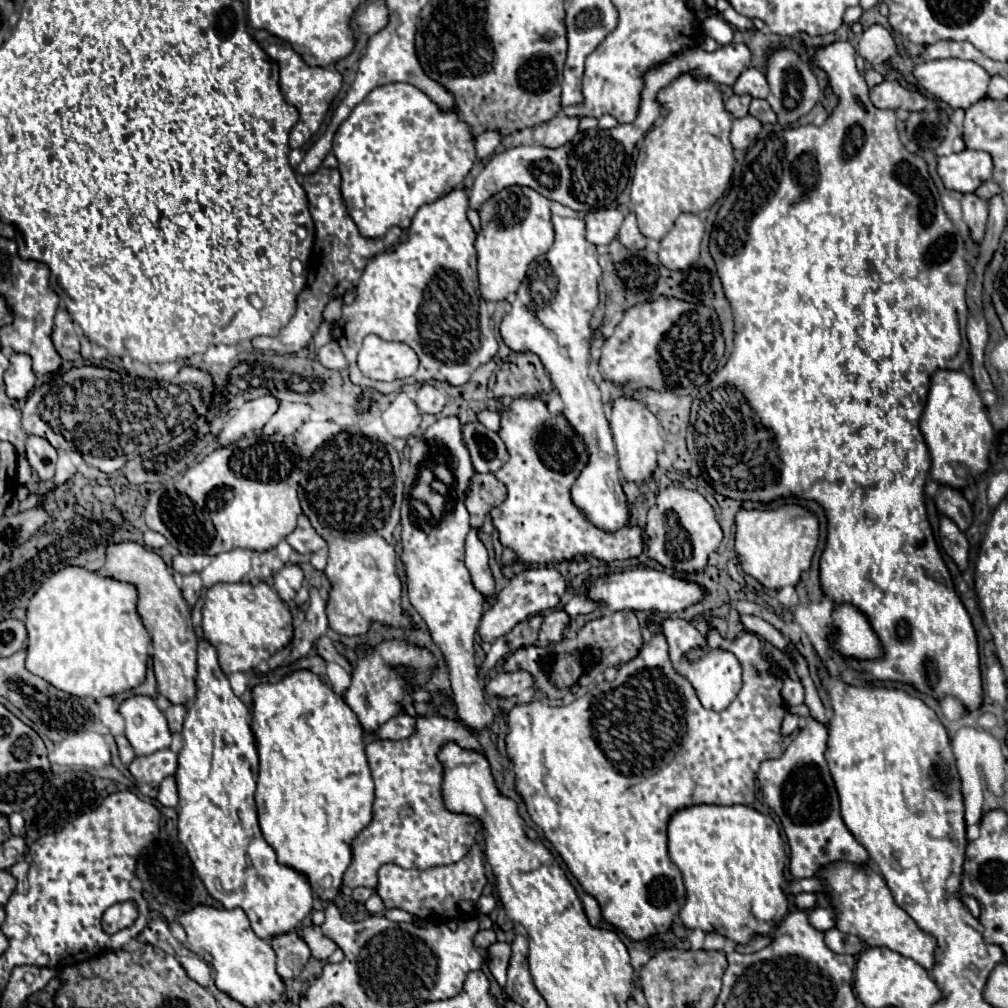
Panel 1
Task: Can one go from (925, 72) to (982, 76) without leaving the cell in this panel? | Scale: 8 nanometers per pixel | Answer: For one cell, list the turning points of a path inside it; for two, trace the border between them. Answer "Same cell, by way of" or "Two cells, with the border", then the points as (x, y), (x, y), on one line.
Same cell, by way of (951, 68), (972, 71)

